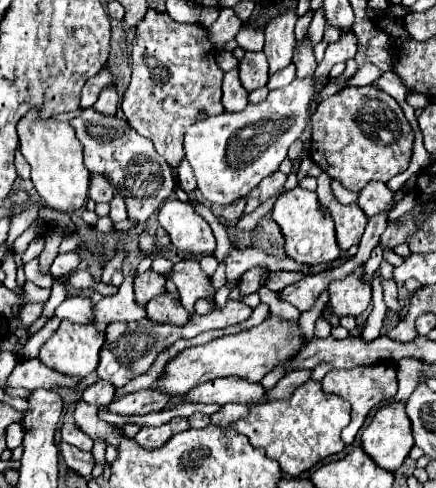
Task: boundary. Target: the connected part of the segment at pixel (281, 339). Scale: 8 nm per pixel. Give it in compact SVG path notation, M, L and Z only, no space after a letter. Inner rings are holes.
M268 315L258 327L240 331L236 335L224 335L218 339L208 341L206 345L190 347L178 353L174 359L170 359L160 377L156 379L156 391L168 393L172 399L184 397L190 389L212 381L216 377L228 377L236 375L250 381L260 381L268 371L272 371L282 359L288 359L290 355L298 353L302 347L302 331L298 323L286 323L278 317Z

